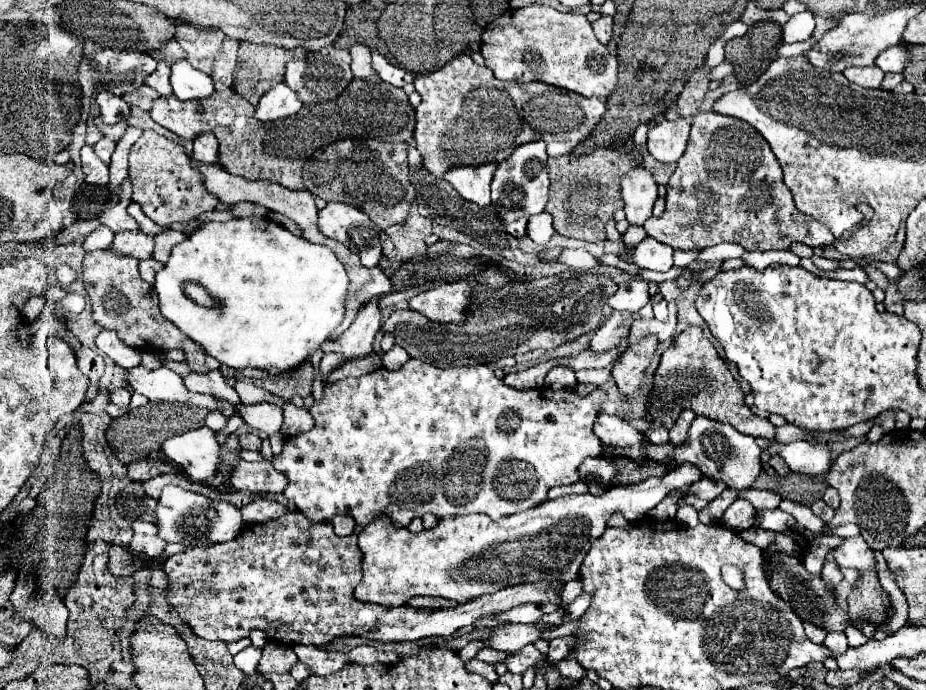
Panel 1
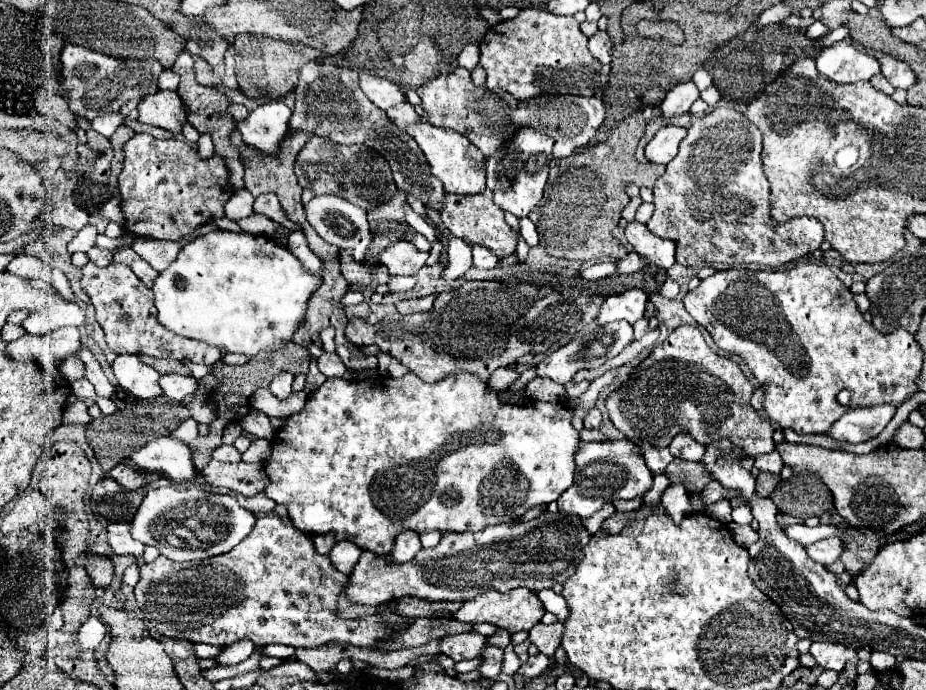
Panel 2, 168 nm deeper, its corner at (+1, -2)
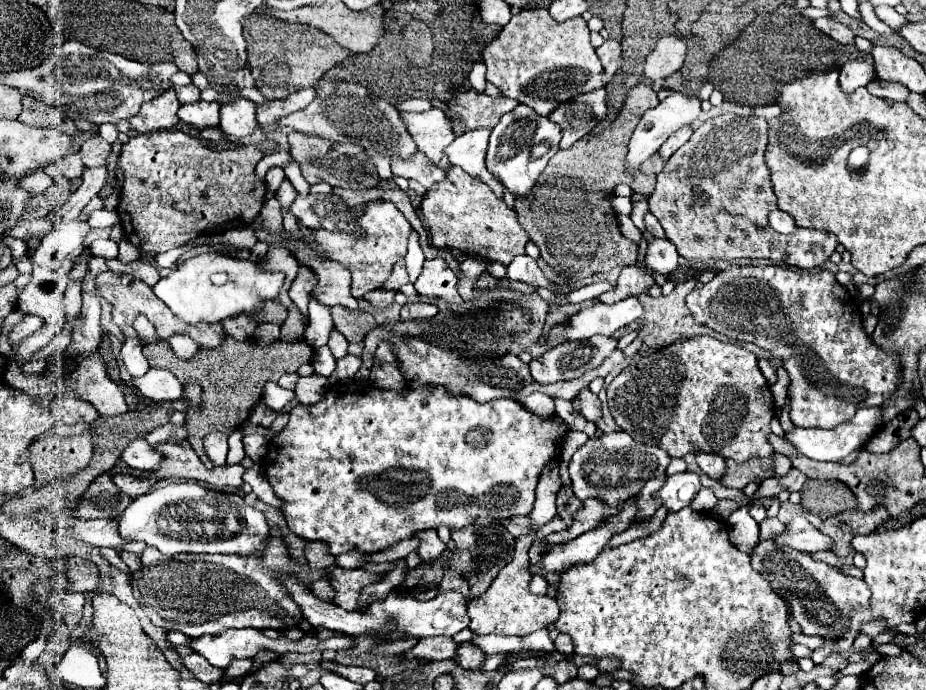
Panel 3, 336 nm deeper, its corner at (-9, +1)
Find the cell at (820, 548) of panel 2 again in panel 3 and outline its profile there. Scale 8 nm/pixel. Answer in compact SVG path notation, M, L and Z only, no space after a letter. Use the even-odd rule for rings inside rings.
M802 515L800 517L794 517L782 535L774 537L778 543L784 543L784 545L790 545L790 547L796 547L800 551L806 551L806 553L816 553L816 551L830 551L834 547L834 539L830 539L828 535L824 535L822 531L818 531L816 527L812 527L808 523L808 519L804 519Z

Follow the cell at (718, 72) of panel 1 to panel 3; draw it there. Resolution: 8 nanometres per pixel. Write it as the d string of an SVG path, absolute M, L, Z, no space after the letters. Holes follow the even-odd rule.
M678 91L676 93L670 93L660 105L648 109L642 115L642 119L640 119L640 123L638 123L632 139L628 143L628 171L634 173L640 167L640 163L644 159L648 159L652 153L656 153L660 149L660 145L672 133L676 133L684 125L692 125L698 119L698 115L700 115L700 99L696 95L686 95L686 93L678 93Z

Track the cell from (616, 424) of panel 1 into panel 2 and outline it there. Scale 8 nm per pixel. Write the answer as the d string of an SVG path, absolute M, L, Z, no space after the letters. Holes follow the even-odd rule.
M590 408L586 418L584 418L584 428L588 430L598 430L600 428L600 422L602 422L602 416L600 416L600 410L598 408Z

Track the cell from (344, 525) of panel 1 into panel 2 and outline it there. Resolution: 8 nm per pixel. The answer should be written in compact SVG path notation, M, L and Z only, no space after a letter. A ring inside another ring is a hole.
M326 534L326 536L312 536L312 542L314 542L314 548L318 554L328 554L330 548L336 544L334 536L332 534Z

